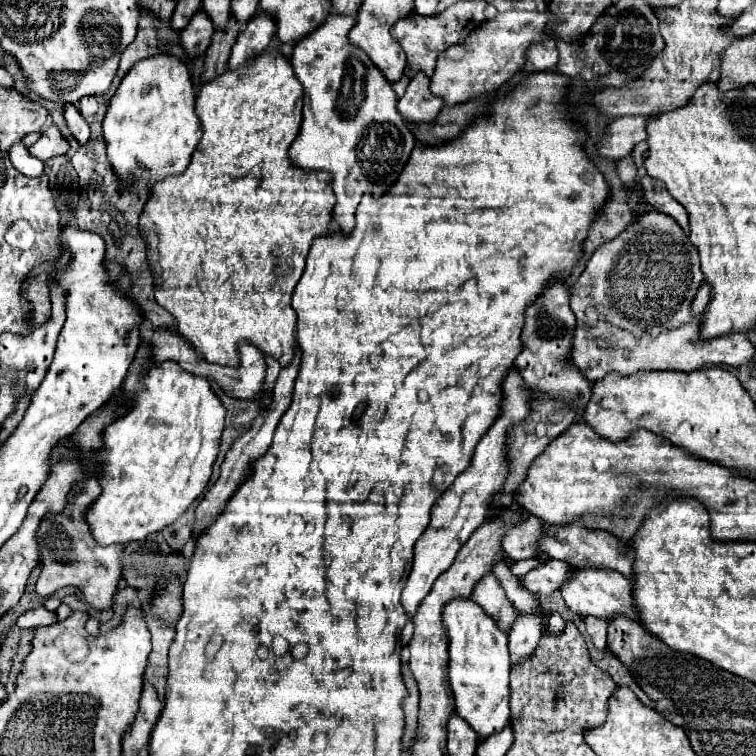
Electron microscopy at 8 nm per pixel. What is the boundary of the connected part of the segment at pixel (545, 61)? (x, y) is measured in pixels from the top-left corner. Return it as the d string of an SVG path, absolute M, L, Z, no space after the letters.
M544 39L542 43L534 43L528 51L528 67L534 71L546 71L546 69L554 69L558 63L558 49L556 49L556 41L552 39Z

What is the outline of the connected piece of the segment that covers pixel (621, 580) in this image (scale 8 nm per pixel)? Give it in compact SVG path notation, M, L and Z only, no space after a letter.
M574 567L572 575L560 585L562 599L566 607L580 617L594 615L600 619L610 619L612 615L626 615L636 617L634 599L632 599L632 581L628 577L622 577L620 573L614 573L614 569L590 569L590 567Z

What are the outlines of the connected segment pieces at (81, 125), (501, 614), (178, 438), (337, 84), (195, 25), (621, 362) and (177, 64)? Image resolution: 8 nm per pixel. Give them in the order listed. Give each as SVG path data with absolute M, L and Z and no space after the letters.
M66 105L64 109L64 117L66 117L66 123L70 127L70 131L74 133L74 137L78 139L80 145L84 145L88 139L90 139L90 127L88 123L84 121L84 117L80 115L80 111L76 109L76 105Z
M488 573L486 577L482 577L478 581L478 585L474 585L470 599L474 603L482 605L482 609L490 617L494 617L494 621L498 621L498 625L504 633L510 633L510 625L514 623L514 617L518 617L518 611L508 601L508 597L506 597L498 577L494 577L494 573Z
M142 343L122 385L122 393L132 399L132 411L124 417L118 417L104 431L106 449L100 453L104 467L98 477L102 495L86 515L98 545L128 545L132 541L142 541L176 521L188 509L188 505L204 493L212 475L212 465L220 451L226 409L212 393L210 381L186 373L174 361L164 361L162 365L152 363L148 375L142 375L142 367L146 363L150 363L150 347Z
M330 13L322 29L314 29L292 51L294 73L304 85L304 121L290 147L290 159L302 169L330 171L334 175L334 221L344 233L354 227L356 207L360 197L372 187L376 165L404 165L408 161L416 139L404 125L404 119L432 123L444 105L442 99L430 93L430 79L418 73L396 109L396 95L390 83L374 67L370 57L348 41L354 21L352 17Z
M198 9L198 13L194 13L186 29L182 29L182 43L186 53L190 57L202 55L208 49L212 35L214 35L214 23L210 21L210 17L206 17L206 13Z
M656 209L646 211L634 225L594 251L584 273L570 289L570 309L576 315L570 361L590 383L610 371L622 375L652 369L676 369L690 373L706 363L738 367L752 361L754 345L748 341L746 333L736 333L734 337L714 337L714 341L696 341L698 325L702 321L692 315L692 301L702 281L704 277L700 271L698 249L686 237L682 227L666 213Z
M168 53L138 61L110 99L102 125L108 143L108 161L116 175L122 179L142 177L152 183L168 175L180 175L188 167L202 137L202 125L194 111L194 103L192 73L184 61Z

